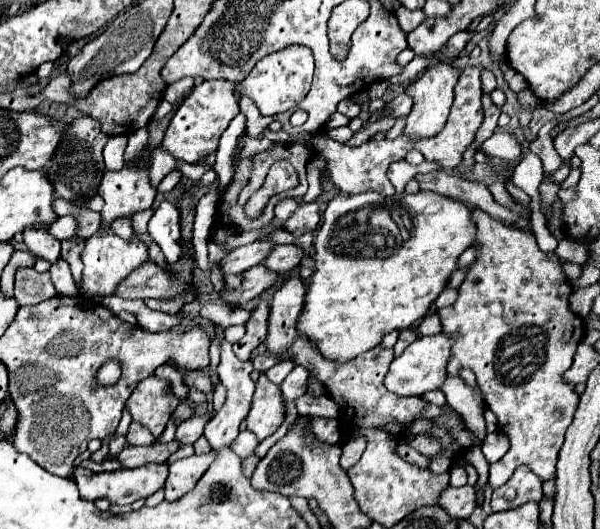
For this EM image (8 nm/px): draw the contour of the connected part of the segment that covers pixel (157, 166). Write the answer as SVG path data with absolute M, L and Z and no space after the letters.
M156 149L152 151L152 157L150 157L150 183L152 185L158 185L170 171L178 169L178 163L172 155L168 155L164 149Z

